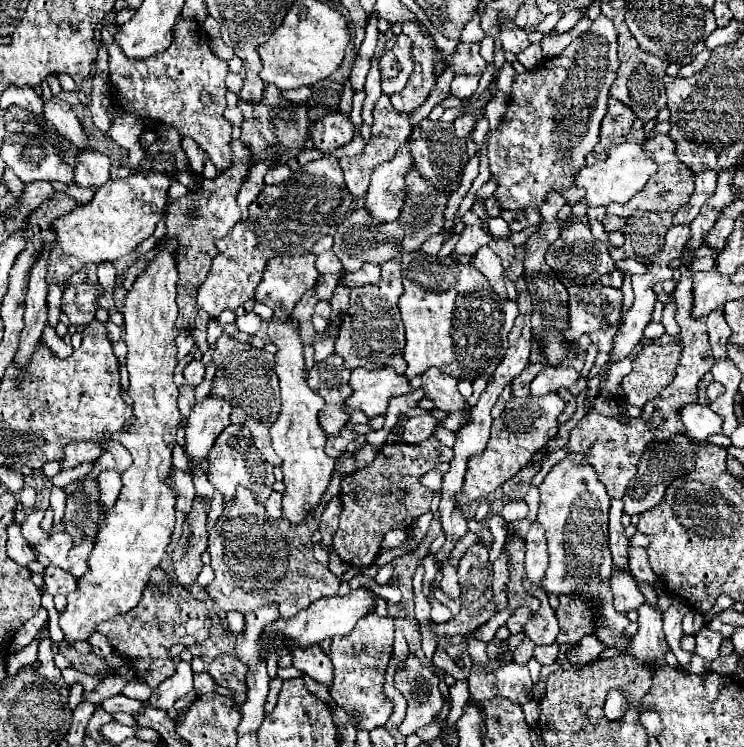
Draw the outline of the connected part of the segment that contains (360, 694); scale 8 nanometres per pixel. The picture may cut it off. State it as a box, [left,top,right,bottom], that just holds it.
[328,612,394,731]

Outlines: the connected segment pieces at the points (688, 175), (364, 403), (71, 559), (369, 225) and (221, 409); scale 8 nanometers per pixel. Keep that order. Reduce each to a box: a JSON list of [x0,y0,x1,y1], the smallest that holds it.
[[606,135,694,218],[346,367,410,417],[20,509,94,579],[332,209,402,271],[184,397,230,475]]

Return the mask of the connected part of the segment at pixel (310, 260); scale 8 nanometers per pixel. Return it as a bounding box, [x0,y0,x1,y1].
[256,253,319,321]

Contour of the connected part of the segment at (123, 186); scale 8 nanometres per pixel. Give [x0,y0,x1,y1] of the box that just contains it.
[48,171,168,285]

